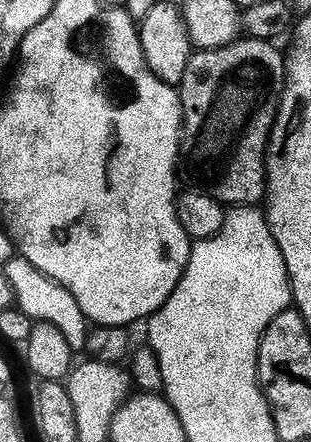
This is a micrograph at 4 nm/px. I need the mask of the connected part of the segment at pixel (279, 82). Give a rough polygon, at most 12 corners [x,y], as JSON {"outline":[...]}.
{"outline":[[245,36],[191,52],[189,148],[223,202],[267,196],[288,68]]}

